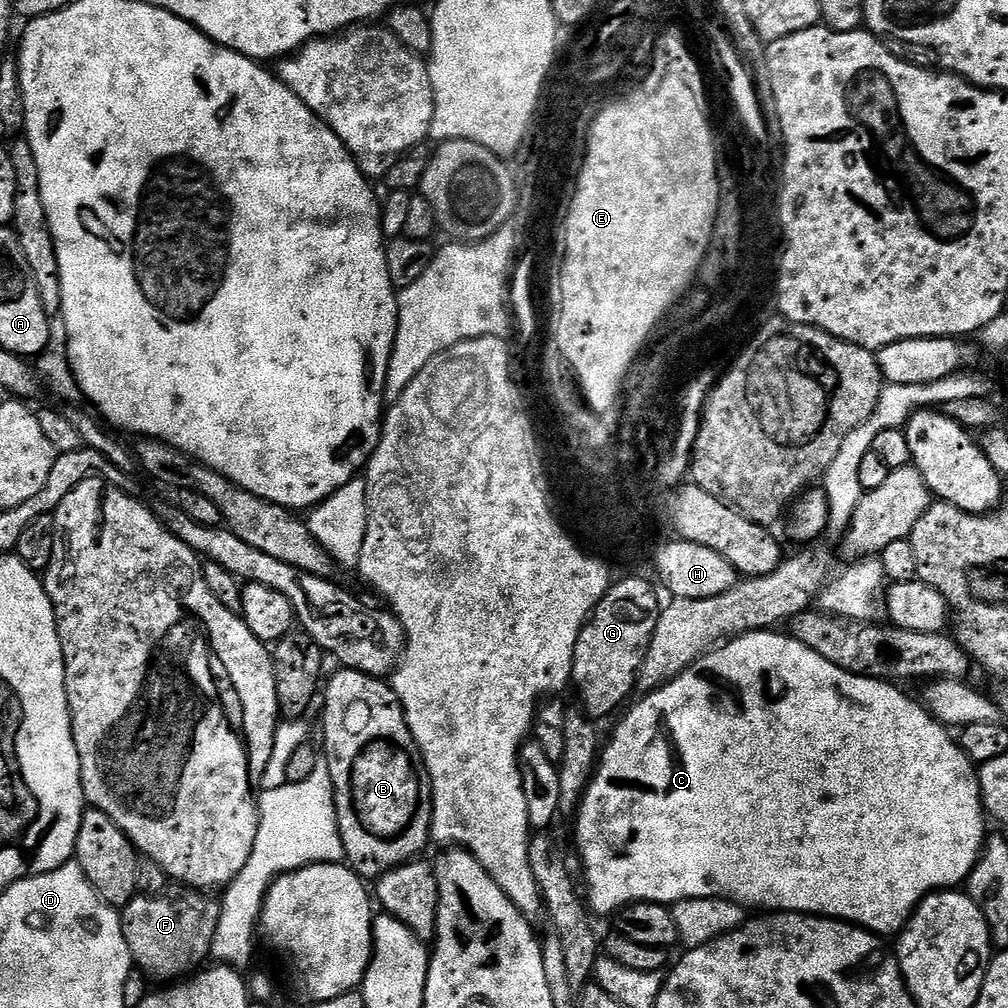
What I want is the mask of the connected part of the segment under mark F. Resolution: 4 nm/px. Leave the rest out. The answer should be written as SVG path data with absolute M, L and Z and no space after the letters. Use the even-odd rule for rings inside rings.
M176 882L163 894L138 894L122 909L120 912L122 934L126 938L126 946L130 946L132 963L144 973L149 981L179 981L195 973L205 963L203 960L207 961L211 957L214 930L218 930L218 918L220 917L220 900L212 896L215 895Z

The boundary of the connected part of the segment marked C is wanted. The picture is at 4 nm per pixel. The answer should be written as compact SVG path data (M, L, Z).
M757 630L746 632L743 636L734 636L731 640L715 647L702 659L691 664L680 676L668 681L661 688L651 689L644 697L623 713L624 721L612 732L612 737L607 737L603 745L596 773L592 775L592 781L588 783L588 789L584 791L584 797L577 810L574 823L576 823L576 844L580 847L580 860L584 863L584 880L588 883L586 888L586 900L593 913L611 917L619 913L620 909L629 904L677 904L679 900L693 900L694 898L722 898L732 900L735 904L744 905L745 909L760 908L756 910L771 910L777 912L803 912L810 916L822 916L833 920L843 920L849 924L855 924L867 928L873 934L879 934L882 929L888 928L893 934L903 932L908 924L908 919L915 912L917 904L922 903L932 892L952 890L963 885L974 866L980 860L980 853L984 850L986 831L984 832L984 802L980 799L980 778L977 765L960 749L959 743L954 739L953 733L944 724L933 716L927 707L919 700L911 700L900 688L895 688L895 683L884 678L874 676L859 676L853 672L842 670L834 666L834 662L826 662L822 654L810 650L802 642L798 642L790 634L784 636L780 630Z

